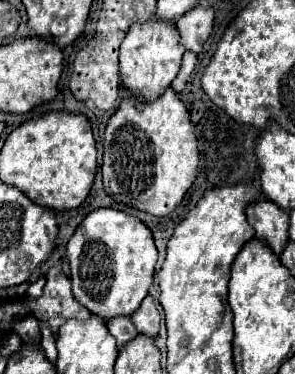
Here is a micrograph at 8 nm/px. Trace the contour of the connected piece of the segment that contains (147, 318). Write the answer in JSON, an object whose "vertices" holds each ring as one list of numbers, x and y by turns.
{"vertices":[[147,295,141,303,141,307,131,315,131,321,135,323,139,333,147,333,149,337,155,337,159,331,159,309,157,309,157,301,153,299,153,295]]}

